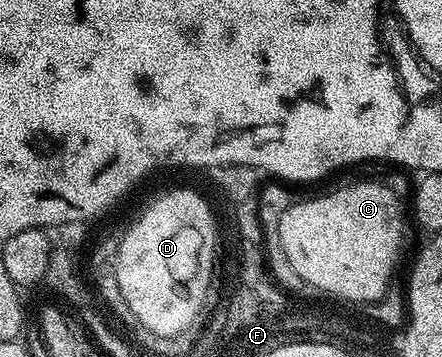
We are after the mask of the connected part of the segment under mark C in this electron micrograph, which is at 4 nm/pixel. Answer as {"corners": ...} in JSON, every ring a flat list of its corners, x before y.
{"corners":[[358,181,311,201,295,200,284,211,278,230,282,250,296,275,304,281,314,281,316,287,331,289,332,295,370,297,379,302,392,285,390,274,402,249,402,205,397,195,378,181]]}

